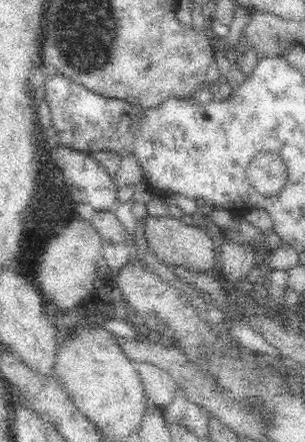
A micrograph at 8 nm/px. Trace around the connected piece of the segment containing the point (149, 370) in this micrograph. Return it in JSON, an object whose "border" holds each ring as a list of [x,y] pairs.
{"border":[[[134,361],[134,365],[143,383],[148,404],[168,404],[176,385],[169,373],[148,361]]]}

